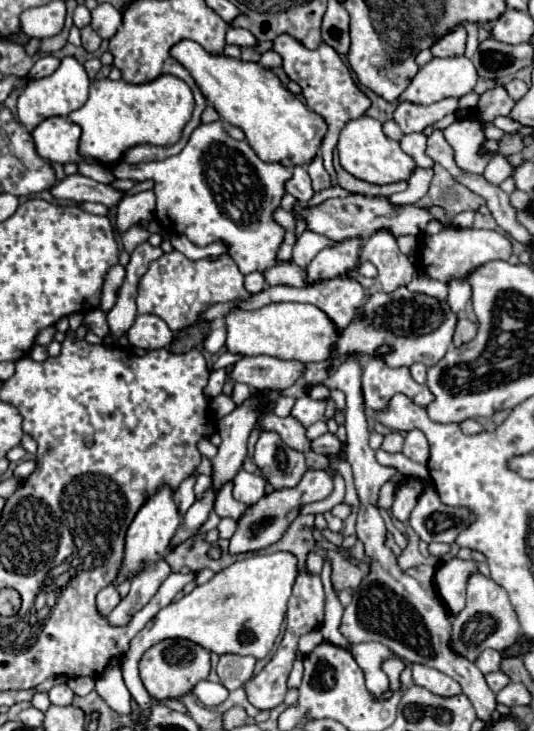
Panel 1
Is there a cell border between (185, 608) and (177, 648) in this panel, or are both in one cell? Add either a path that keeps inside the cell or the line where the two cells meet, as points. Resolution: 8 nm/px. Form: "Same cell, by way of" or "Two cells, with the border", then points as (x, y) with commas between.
Two cells, with the border (149, 695), (141, 682), (138, 665), (143, 654), (151, 646), (158, 644), (161, 640), (184, 638), (199, 644), (199, 646), (203, 646), (210, 653)

